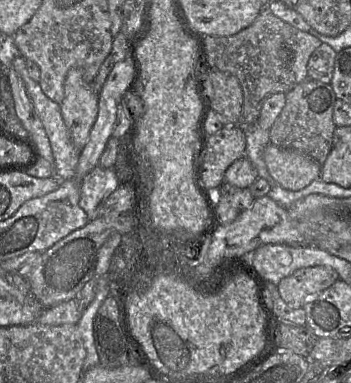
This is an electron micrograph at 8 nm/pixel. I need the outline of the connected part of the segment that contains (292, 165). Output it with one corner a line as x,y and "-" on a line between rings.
269,143
264,150
263,159
275,183
290,191
301,190
320,177
321,165
296,150

